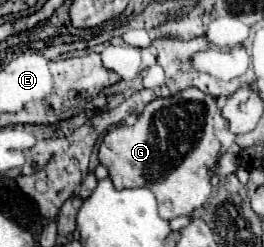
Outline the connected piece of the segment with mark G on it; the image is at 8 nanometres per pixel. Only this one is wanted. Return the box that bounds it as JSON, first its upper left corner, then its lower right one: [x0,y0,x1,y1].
[98,88,228,220]

